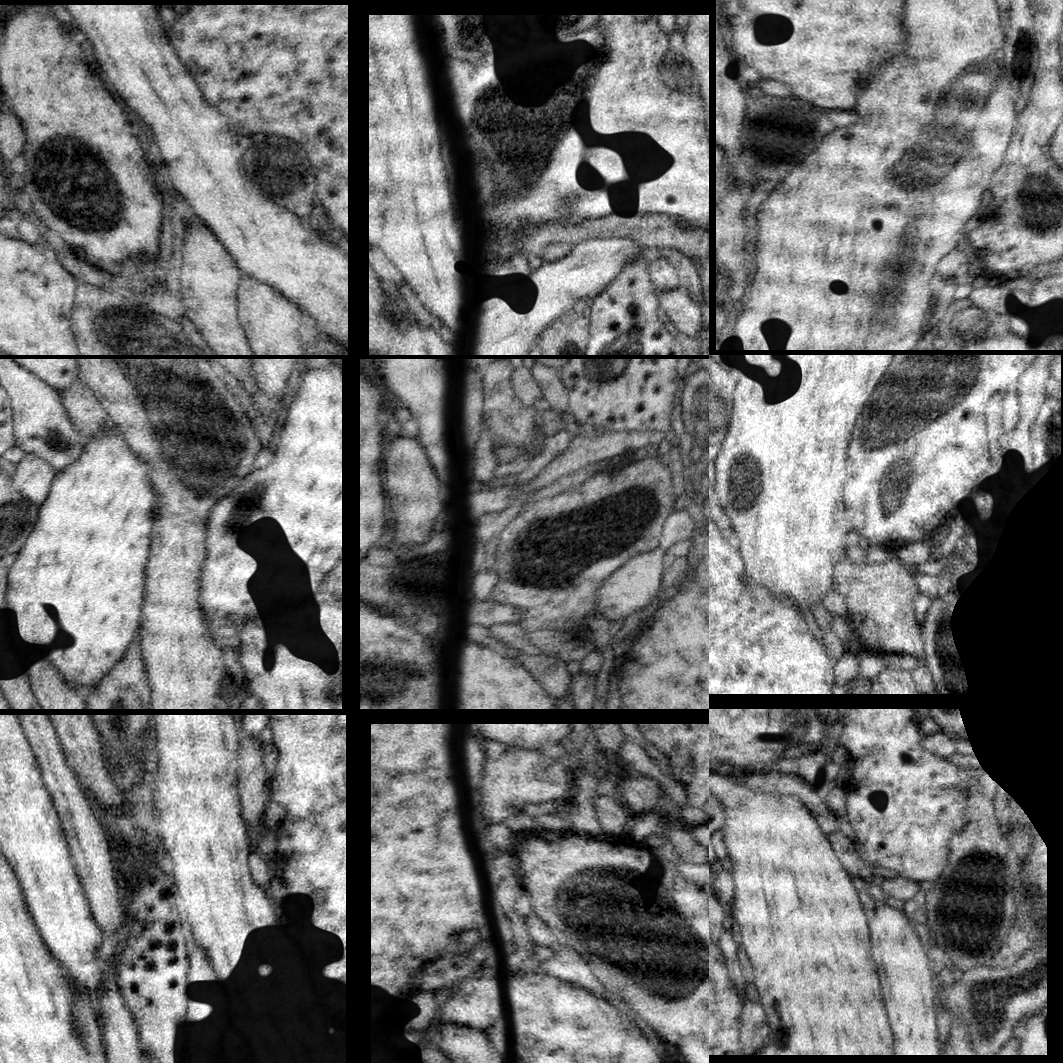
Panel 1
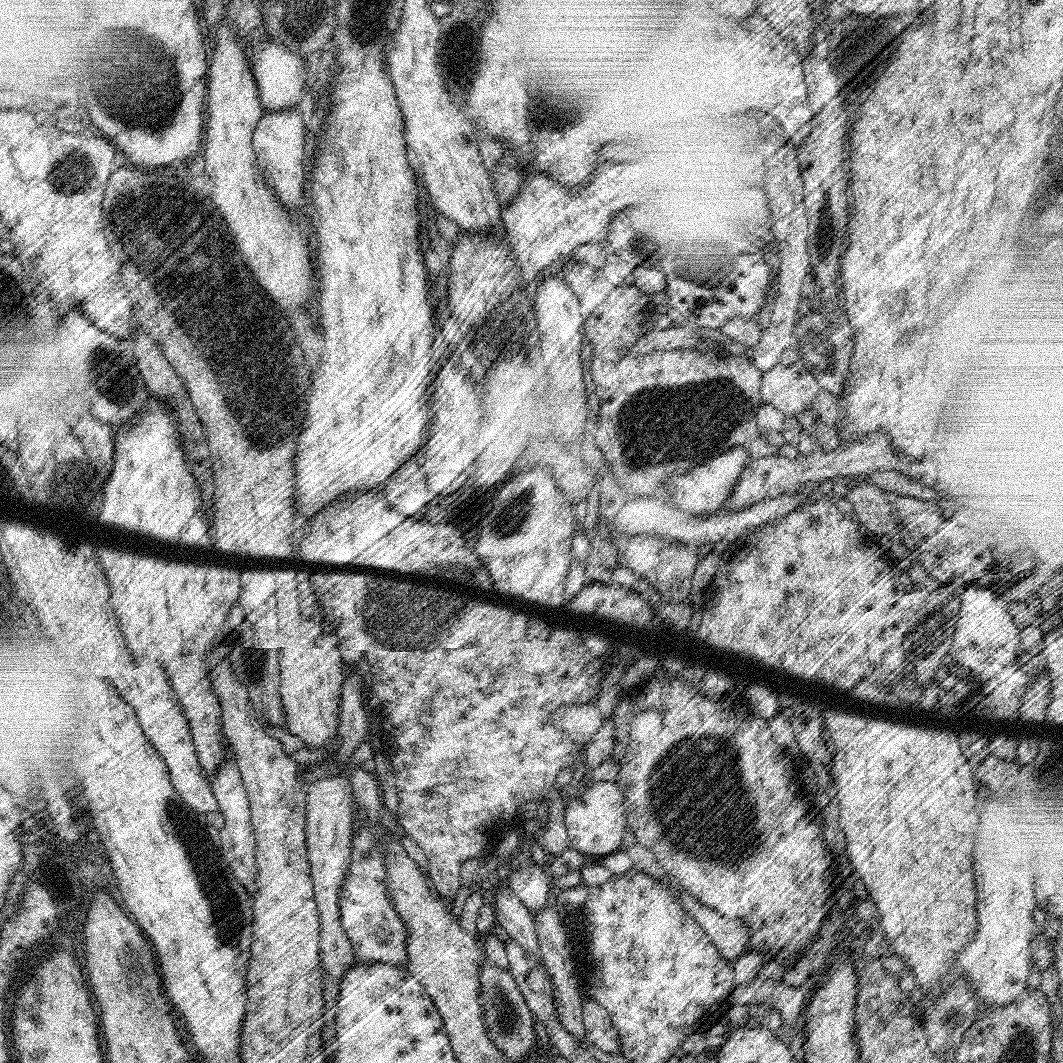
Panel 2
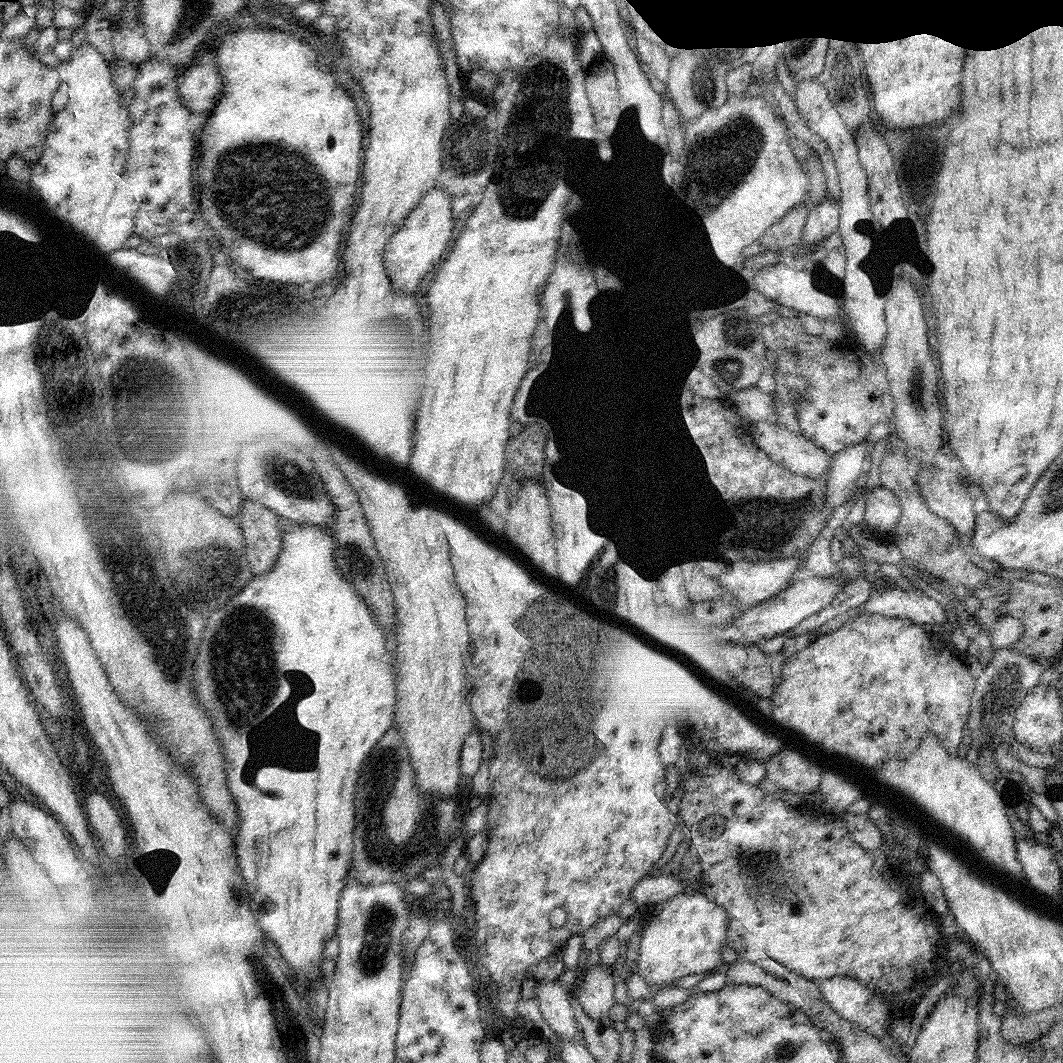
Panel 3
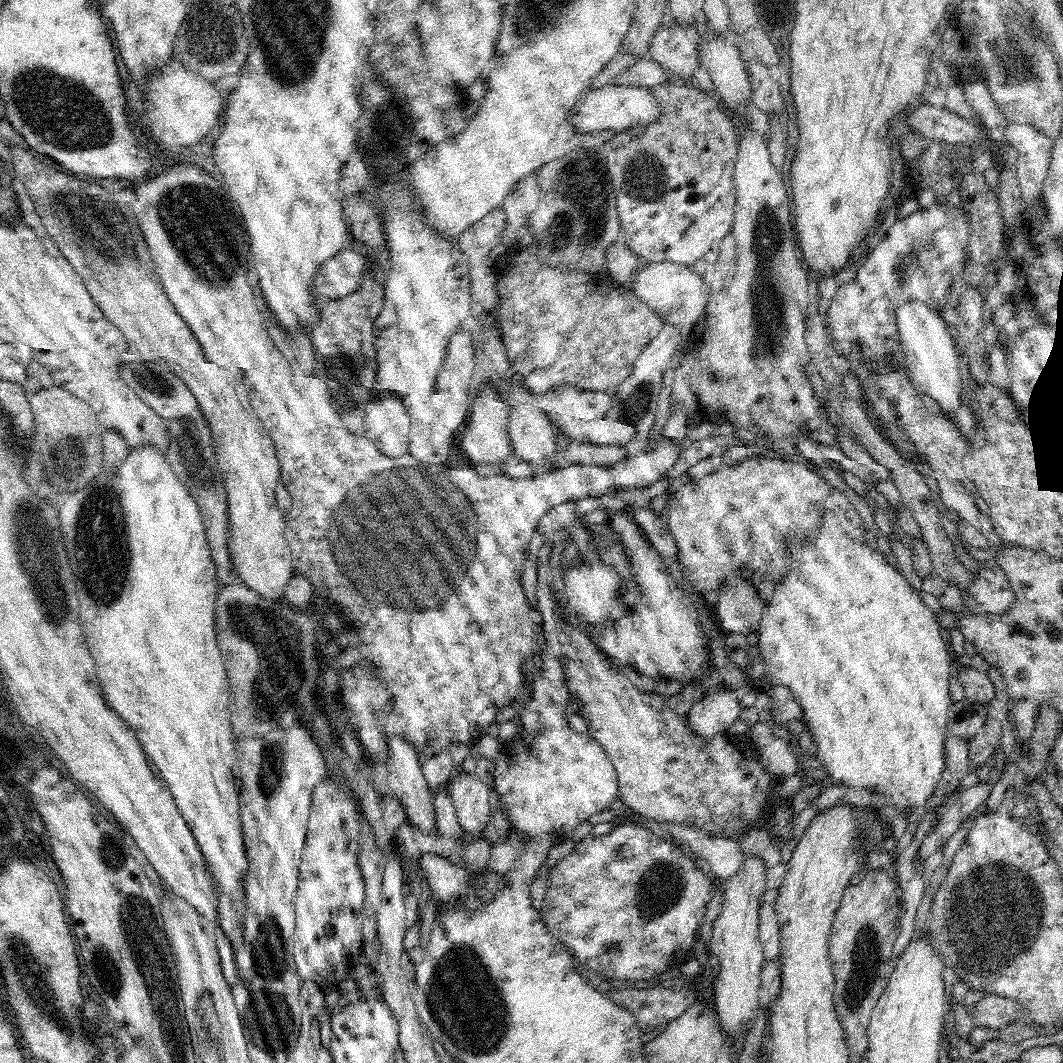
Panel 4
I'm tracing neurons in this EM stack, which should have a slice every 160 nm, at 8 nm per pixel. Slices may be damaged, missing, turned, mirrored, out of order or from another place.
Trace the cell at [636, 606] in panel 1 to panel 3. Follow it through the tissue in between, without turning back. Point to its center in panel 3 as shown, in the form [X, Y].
[753, 583]

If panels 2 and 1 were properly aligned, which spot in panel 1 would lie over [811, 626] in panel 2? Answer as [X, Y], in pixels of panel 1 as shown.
[731, 688]

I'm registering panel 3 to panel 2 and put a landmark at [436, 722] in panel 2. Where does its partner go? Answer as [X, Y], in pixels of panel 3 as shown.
[539, 845]

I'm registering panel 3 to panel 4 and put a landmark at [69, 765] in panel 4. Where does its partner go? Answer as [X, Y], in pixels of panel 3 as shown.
[179, 952]

